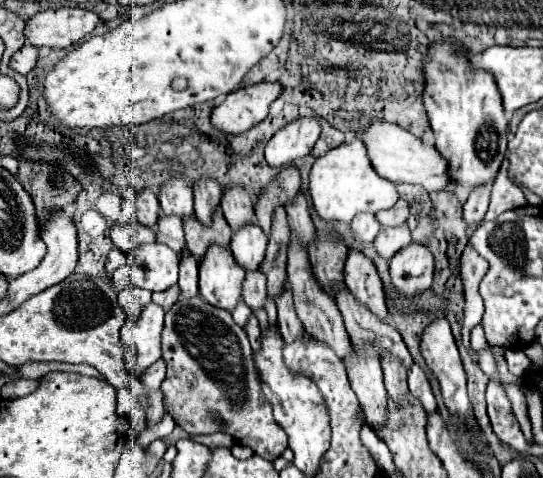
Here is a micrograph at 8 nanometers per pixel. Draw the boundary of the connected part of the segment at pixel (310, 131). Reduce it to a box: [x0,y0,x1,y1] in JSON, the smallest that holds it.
[266,118,322,166]

